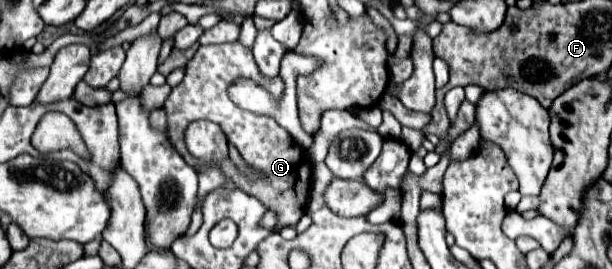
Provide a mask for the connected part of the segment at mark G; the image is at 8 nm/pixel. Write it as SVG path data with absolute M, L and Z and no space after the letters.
M239 41L235 43L221 43L221 45L201 45L197 49L197 53L193 55L193 59L185 65L185 77L183 81L171 89L167 101L163 103L163 109L167 113L167 127L169 127L169 139L173 143L173 147L183 155L183 159L191 165L191 167L199 167L203 165L201 161L197 161L185 147L183 141L183 133L187 129L187 125L193 119L211 119L215 123L221 125L221 129L225 131L227 139L231 145L237 147L241 159L259 173L259 177L255 181L251 181L249 177L245 177L231 159L223 159L219 161L219 167L223 169L223 173L227 173L227 177L239 185L241 191L257 197L267 209L271 209L277 215L277 225L273 227L273 231L281 231L283 227L295 227L299 223L299 219L305 215L307 203L309 203L309 191L311 191L311 159L305 153L305 149L295 143L295 139L289 135L289 131L285 131L283 127L279 127L273 119L263 117L263 115L251 115L249 111L239 109L227 95L227 85L235 79L235 77L249 77L255 79L259 85L263 85L265 89L269 89L271 93L279 95L283 91L283 79L277 77L265 77L255 59L251 49L247 49L245 45L239 45Z

